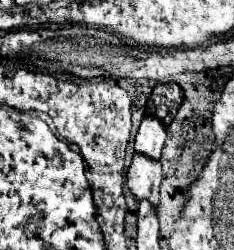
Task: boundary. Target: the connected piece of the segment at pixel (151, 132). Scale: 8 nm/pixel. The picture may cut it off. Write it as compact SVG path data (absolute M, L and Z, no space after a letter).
M144 116L136 134L136 152L142 152L150 158L160 158L162 146L166 140L166 128L158 118Z

